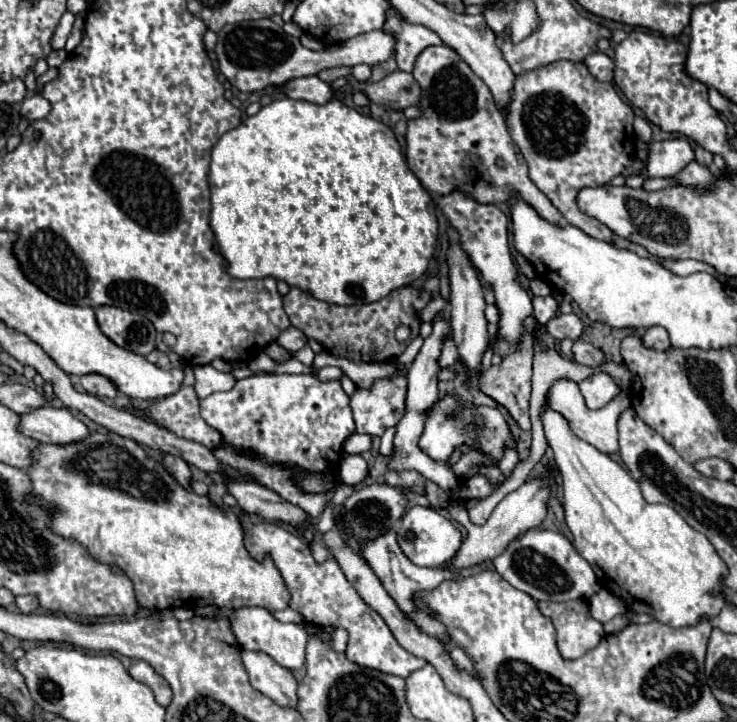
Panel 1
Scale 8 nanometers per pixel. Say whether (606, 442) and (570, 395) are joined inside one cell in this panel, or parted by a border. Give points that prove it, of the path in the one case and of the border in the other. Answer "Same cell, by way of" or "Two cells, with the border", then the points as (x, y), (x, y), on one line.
Same cell, by way of (587, 422)

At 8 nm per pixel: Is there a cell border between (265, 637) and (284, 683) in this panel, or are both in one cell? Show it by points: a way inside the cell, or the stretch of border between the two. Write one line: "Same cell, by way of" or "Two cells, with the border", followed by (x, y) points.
Two cells, with the border (241, 649), (267, 653), (278, 665), (295, 673)

